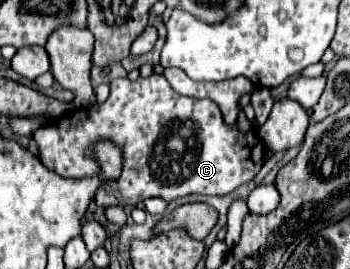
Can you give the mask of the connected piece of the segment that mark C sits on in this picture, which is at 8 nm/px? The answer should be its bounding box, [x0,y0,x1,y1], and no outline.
[34,73,264,207]

